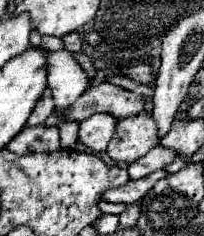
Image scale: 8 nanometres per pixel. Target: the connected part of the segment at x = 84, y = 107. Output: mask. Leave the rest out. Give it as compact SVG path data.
M99 84L83 92L83 96L69 108L69 114L65 114L65 120L83 122L97 112L107 112L115 118L137 116L145 112L145 98L113 84Z

